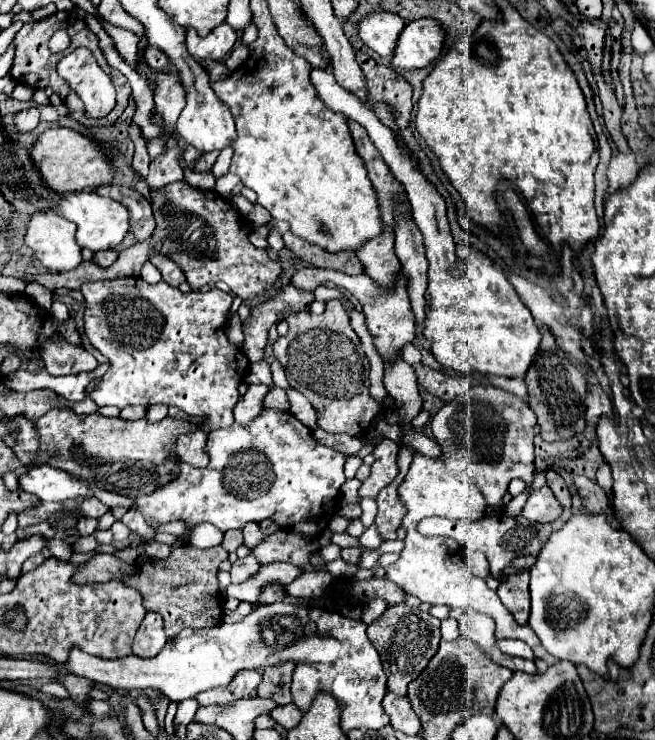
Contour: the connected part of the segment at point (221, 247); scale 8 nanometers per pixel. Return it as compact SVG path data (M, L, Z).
M184 180L164 186L162 190L150 190L150 196L152 196L150 206L156 220L156 230L152 238L148 238L146 242L138 242L128 250L122 250L112 266L102 268L96 262L82 262L82 266L70 272L58 272L58 274L46 272L46 274L27 276L25 283L36 281L54 292L56 288L64 286L78 290L82 282L92 282L92 280L140 276L144 264L150 260L150 254L154 250L156 254L162 254L172 262L178 262L178 266L186 274L188 284L194 290L210 282L226 282L230 290L236 296L240 296L244 302L254 298L264 298L272 290L278 276L282 274L282 264L278 260L272 260L266 254L266 250L256 248L248 240L248 230L246 226L240 224L240 216L230 204L230 200L218 196L216 192L196 190Z

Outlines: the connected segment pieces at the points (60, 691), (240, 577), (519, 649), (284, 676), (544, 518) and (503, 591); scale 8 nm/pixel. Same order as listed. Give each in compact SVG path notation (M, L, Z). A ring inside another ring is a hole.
M49 681L45 683L42 686L41 691L47 694L54 695L59 698L64 698L64 699L70 698L70 694L68 693L68 691L61 684L57 682Z
M248 554L244 560L236 560L236 562L232 564L232 568L230 568L232 582L238 584L238 582L248 580L250 576L254 576L254 574L258 572L258 568L260 568L260 562L258 562L252 554Z
M496 640L496 646L508 656L520 656L520 658L526 658L526 660L536 660L530 646L524 644L522 640Z
M290 662L266 668L266 672L262 674L262 682L258 686L258 696L270 698L270 700L278 702L280 706L290 704L292 702L292 696L290 696L292 670L294 670L294 664L290 664Z
M548 486L532 490L522 508L522 516L530 522L552 522L560 516L560 512L562 508Z
M522 570L518 574L508 574L504 582L500 582L498 596L502 604L512 612L518 624L528 624L530 614L530 592L528 592L528 570Z

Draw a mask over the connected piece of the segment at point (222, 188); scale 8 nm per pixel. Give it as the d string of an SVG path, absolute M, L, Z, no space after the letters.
M226 174L226 176L222 176L222 178L216 180L216 190L218 190L218 194L226 196L226 194L230 194L230 192L236 188L238 182L240 182L240 180L238 180L234 174Z

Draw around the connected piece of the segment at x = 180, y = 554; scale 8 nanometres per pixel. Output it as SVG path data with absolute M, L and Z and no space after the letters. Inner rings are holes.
M190 544L176 546L166 558L166 566L142 566L140 574L126 582L134 586L142 598L144 608L162 614L168 640L174 638L184 628L206 628L216 626L222 616L222 598L218 588L218 566L228 558L228 552L222 546L214 548L194 548Z

